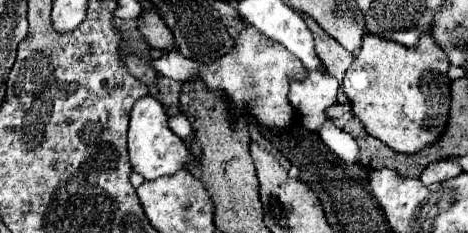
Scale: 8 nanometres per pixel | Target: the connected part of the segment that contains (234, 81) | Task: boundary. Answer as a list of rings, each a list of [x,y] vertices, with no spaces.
[[[243,29],[235,39],[233,53],[217,59],[215,63],[201,65],[177,51],[169,51],[157,59],[151,59],[151,67],[159,75],[177,81],[185,81],[191,77],[203,79],[209,89],[225,93],[233,101],[233,105],[241,109],[245,107],[245,113],[257,113],[259,123],[271,129],[285,129],[291,125],[295,111],[287,99],[289,77],[305,77],[307,73],[301,61],[289,55],[283,45],[269,45],[269,41],[261,41],[261,33],[257,33],[257,29]]]

